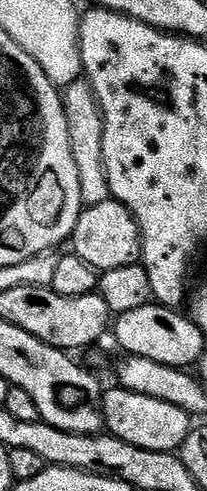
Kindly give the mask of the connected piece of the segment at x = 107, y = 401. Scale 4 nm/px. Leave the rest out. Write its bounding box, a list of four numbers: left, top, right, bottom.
[100,388,191,454]

